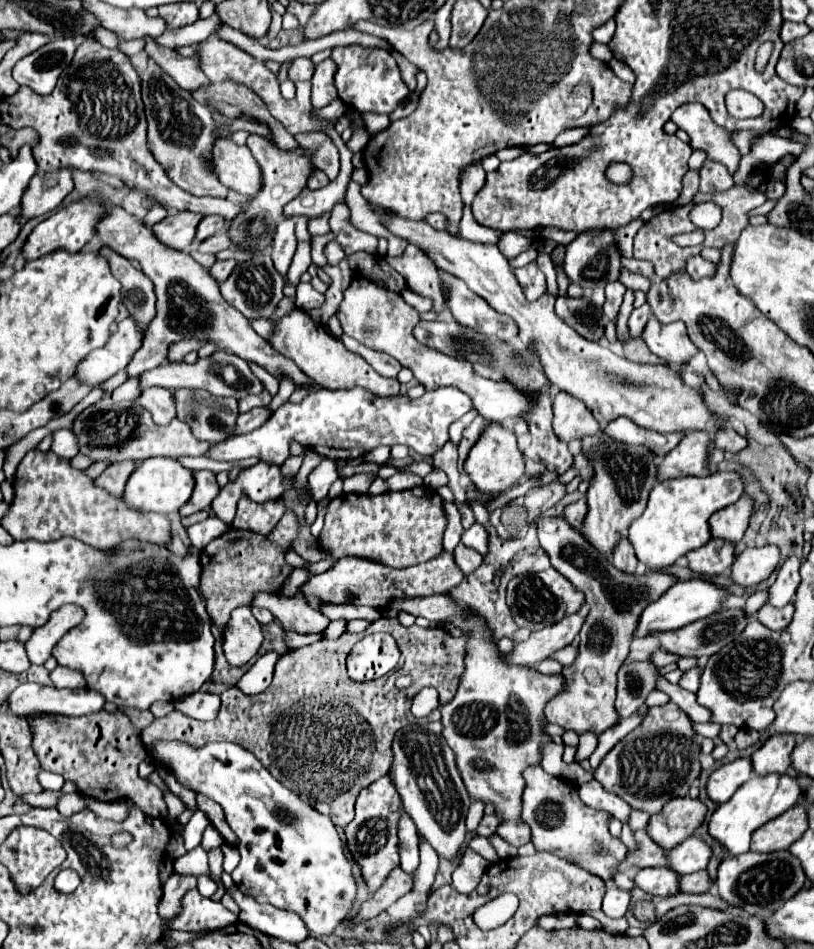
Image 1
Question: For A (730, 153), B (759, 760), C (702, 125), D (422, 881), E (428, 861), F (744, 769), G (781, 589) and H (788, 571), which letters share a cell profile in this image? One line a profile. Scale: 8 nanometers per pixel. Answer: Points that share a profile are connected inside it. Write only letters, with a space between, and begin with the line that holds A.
A C
B
D E
F
G H

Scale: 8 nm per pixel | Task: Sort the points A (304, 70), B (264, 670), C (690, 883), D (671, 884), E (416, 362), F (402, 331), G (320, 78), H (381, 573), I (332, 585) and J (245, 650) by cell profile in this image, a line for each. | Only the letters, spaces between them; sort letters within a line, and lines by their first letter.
A
B
C
D
E F
G
H I
J

